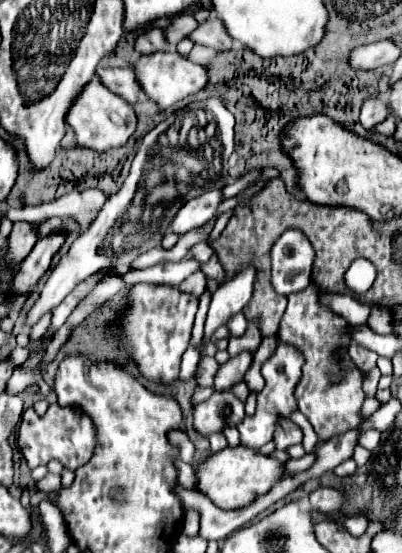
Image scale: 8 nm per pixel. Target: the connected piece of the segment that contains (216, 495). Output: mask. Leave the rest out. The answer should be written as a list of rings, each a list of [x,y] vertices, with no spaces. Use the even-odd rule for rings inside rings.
[[[226,447],[218,455],[212,455],[208,461],[196,467],[196,479],[200,491],[218,503],[222,509],[238,509],[246,503],[252,503],[258,495],[264,495],[284,477],[284,463],[270,455],[260,455],[248,447]]]

